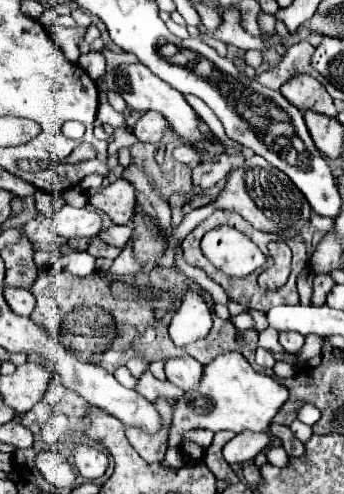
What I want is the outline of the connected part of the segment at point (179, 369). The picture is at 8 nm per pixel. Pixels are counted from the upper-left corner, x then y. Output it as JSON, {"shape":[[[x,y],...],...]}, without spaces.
{"shape":[[[186,354],[186,356],[168,358],[164,370],[166,370],[168,382],[172,382],[174,386],[178,386],[182,390],[194,390],[200,382],[202,364]]]}

